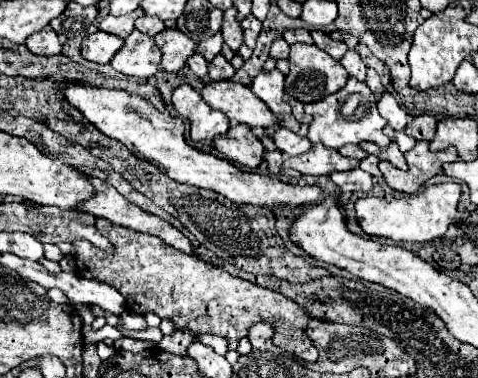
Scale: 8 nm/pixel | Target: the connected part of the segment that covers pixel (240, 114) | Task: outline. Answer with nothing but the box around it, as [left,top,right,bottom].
[201,81,277,127]

